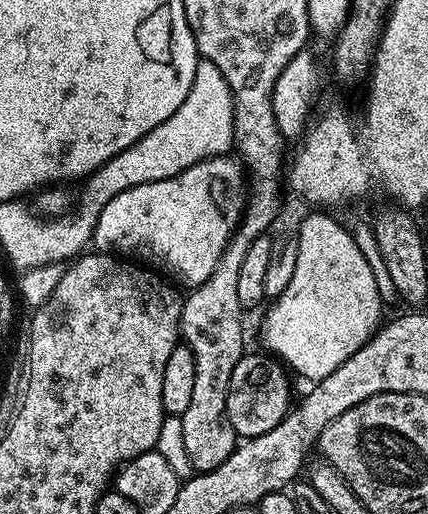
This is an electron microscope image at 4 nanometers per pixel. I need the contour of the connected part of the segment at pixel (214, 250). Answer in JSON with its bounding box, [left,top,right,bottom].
[91,154,247,288]

